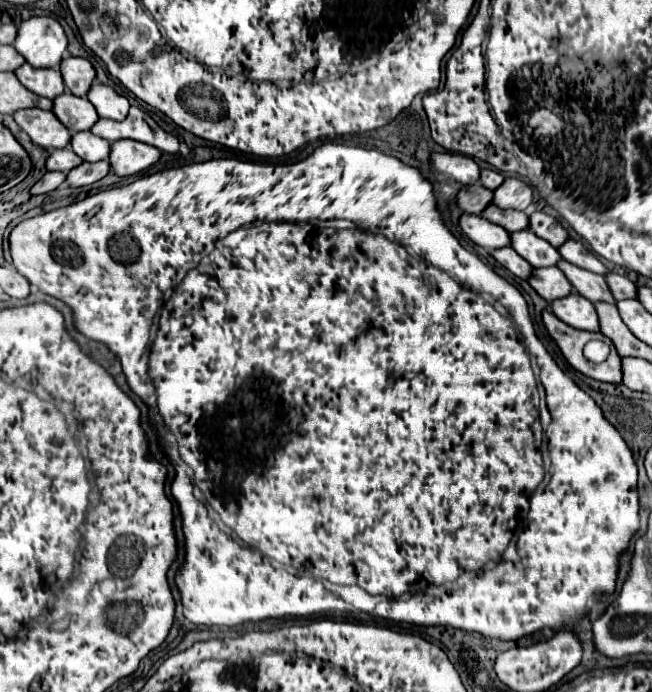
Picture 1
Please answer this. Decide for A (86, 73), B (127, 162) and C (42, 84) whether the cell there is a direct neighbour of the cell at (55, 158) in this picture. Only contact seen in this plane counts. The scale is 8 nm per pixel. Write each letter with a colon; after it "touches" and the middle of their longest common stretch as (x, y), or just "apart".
A: apart
B: apart
C: apart

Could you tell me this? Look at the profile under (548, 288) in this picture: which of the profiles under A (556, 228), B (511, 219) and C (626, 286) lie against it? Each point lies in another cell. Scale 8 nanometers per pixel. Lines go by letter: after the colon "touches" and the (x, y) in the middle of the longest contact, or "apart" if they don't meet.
A: apart
B: apart
C: apart

